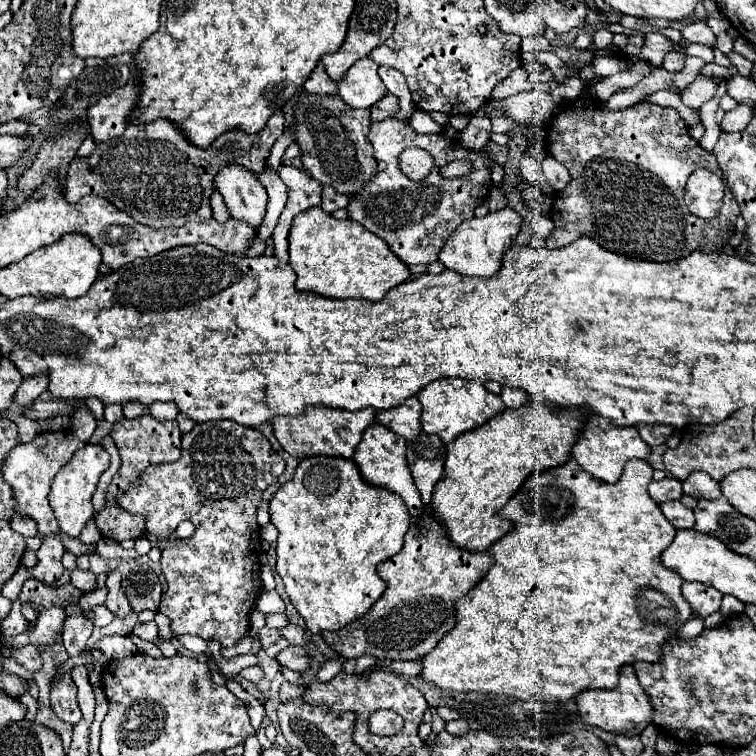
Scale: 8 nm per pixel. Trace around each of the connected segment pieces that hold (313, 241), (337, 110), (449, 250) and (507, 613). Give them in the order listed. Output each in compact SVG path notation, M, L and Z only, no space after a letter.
M321 206L307 210L293 220L289 232L289 266L297 272L301 290L327 298L381 300L391 288L403 284L411 272L387 244L355 220L337 220Z
M299 92L295 116L295 142L301 146L301 162L315 180L331 186L335 192L353 196L377 174L377 160L367 138L369 110L349 108L339 96L313 96Z
M511 208L489 212L483 218L471 218L467 222L463 222L449 236L449 240L445 242L445 248L441 248L443 252L439 256L439 262L445 268L455 270L455 272L465 274L465 276L489 278L489 276L493 276L501 268L503 254L511 246L515 236L519 234L519 226L521 226L521 216L515 210L511 210Z
M569 458L565 464L557 468L547 468L543 472L531 474L525 478L521 488L515 492L515 496L501 508L501 514L505 520L513 524L513 528L493 542L489 546L489 554L493 558L493 566L483 576L483 580L461 600L455 602L457 622L439 642L437 648L433 648L429 654L421 658L423 670L421 678L427 684L433 684L441 690L455 690L455 692L485 692L485 694L505 694L517 700L531 700L531 702L555 702L555 700L569 700L575 698L579 692L589 688L615 688L619 680L619 668L623 664L633 664L637 660L655 662L659 660L659 650L665 640L675 636L677 628L691 616L691 606L681 596L681 584L683 578L665 568L659 560L661 552L673 542L675 528L665 520L661 508L657 502L653 502L647 494L647 484L653 480L653 468L647 460L629 460L625 464L625 470L619 478L619 482L609 484L601 482L595 476L589 476L589 472L581 470L577 460Z

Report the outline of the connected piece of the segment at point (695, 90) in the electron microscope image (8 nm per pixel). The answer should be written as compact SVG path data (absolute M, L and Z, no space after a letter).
M699 76L699 78L695 78L695 80L683 90L681 100L683 100L685 106L689 106L689 108L693 108L693 110L699 110L707 100L713 98L715 90L717 90L717 82L715 82L715 80L709 80L709 78Z

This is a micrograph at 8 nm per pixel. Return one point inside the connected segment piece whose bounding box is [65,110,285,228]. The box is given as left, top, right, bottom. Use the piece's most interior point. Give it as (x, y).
(152, 171)

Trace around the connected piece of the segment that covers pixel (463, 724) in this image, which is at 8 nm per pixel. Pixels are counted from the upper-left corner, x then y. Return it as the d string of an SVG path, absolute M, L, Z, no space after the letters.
M455 720L455 722L447 722L447 732L453 734L453 736L463 736L469 732L469 724L467 720Z

